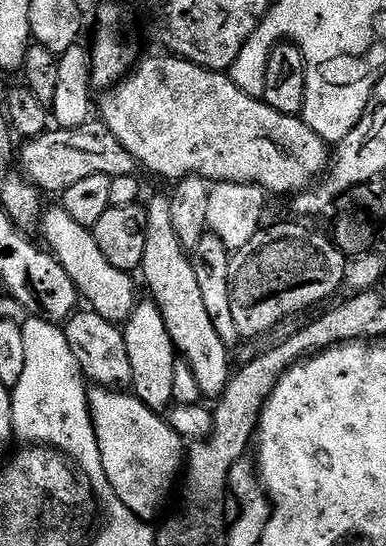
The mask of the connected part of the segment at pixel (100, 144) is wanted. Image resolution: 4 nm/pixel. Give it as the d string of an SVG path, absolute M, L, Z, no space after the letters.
M88 122L76 128L56 127L37 138L26 141L18 149L17 164L22 175L44 193L61 194L69 186L77 186L84 178L94 176L130 176L133 172L131 155L102 122Z

